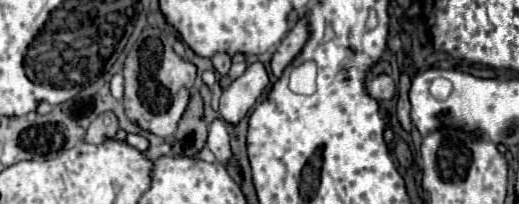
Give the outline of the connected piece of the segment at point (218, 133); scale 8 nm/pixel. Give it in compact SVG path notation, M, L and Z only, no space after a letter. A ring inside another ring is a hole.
M214 119L208 127L208 149L216 155L218 161L228 163L232 157L232 149L230 149L230 135L226 129L226 123L222 119Z

